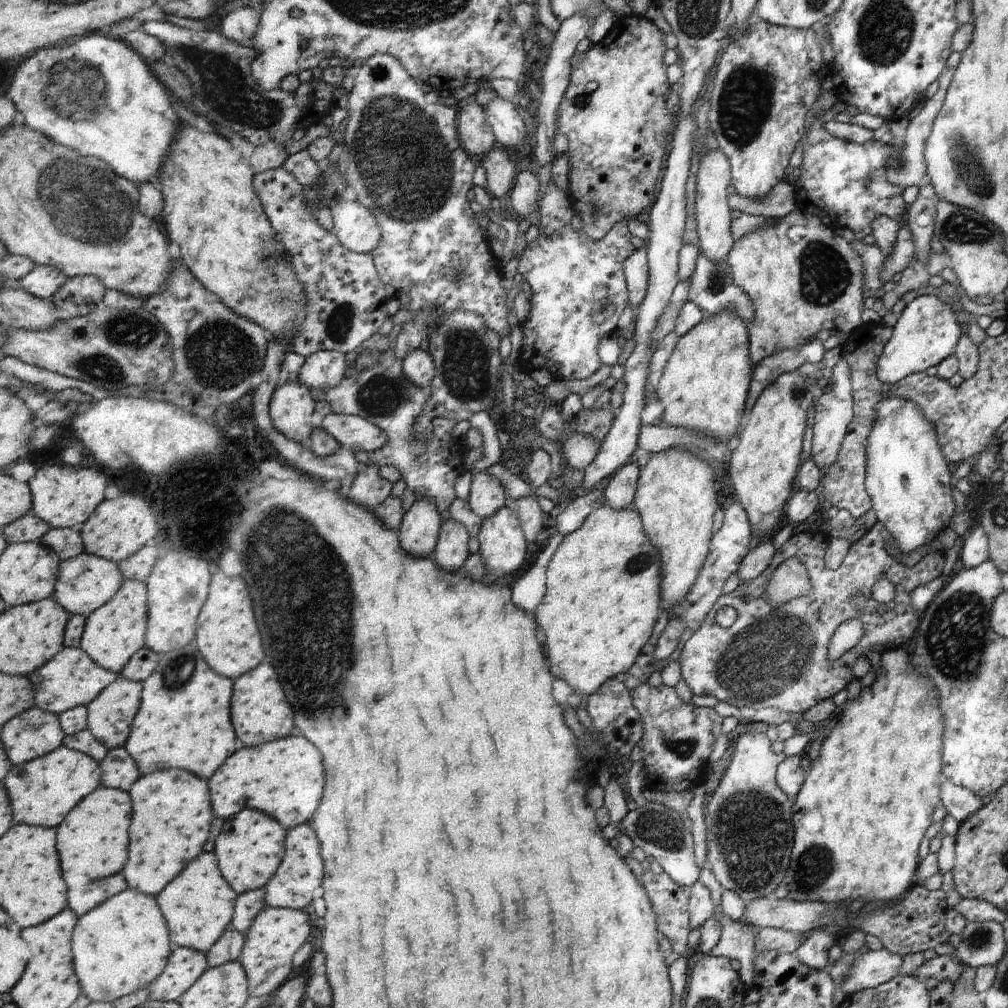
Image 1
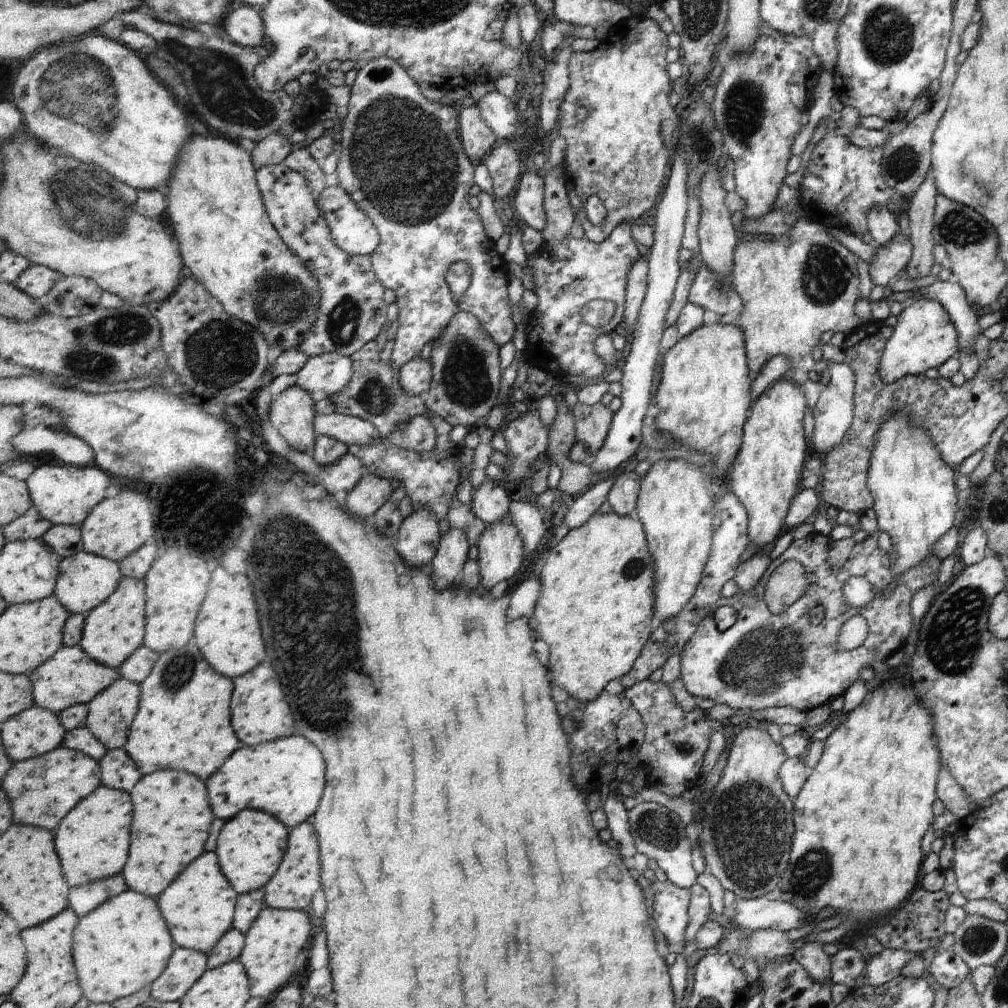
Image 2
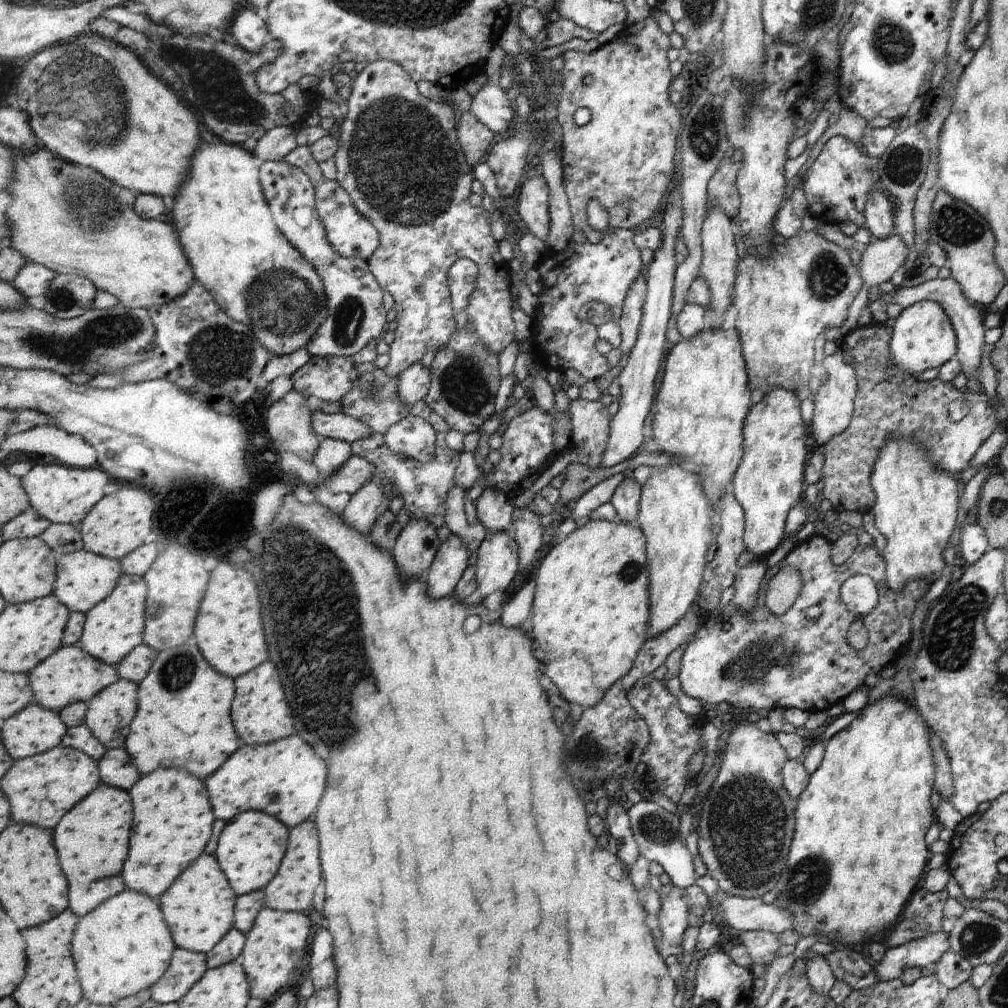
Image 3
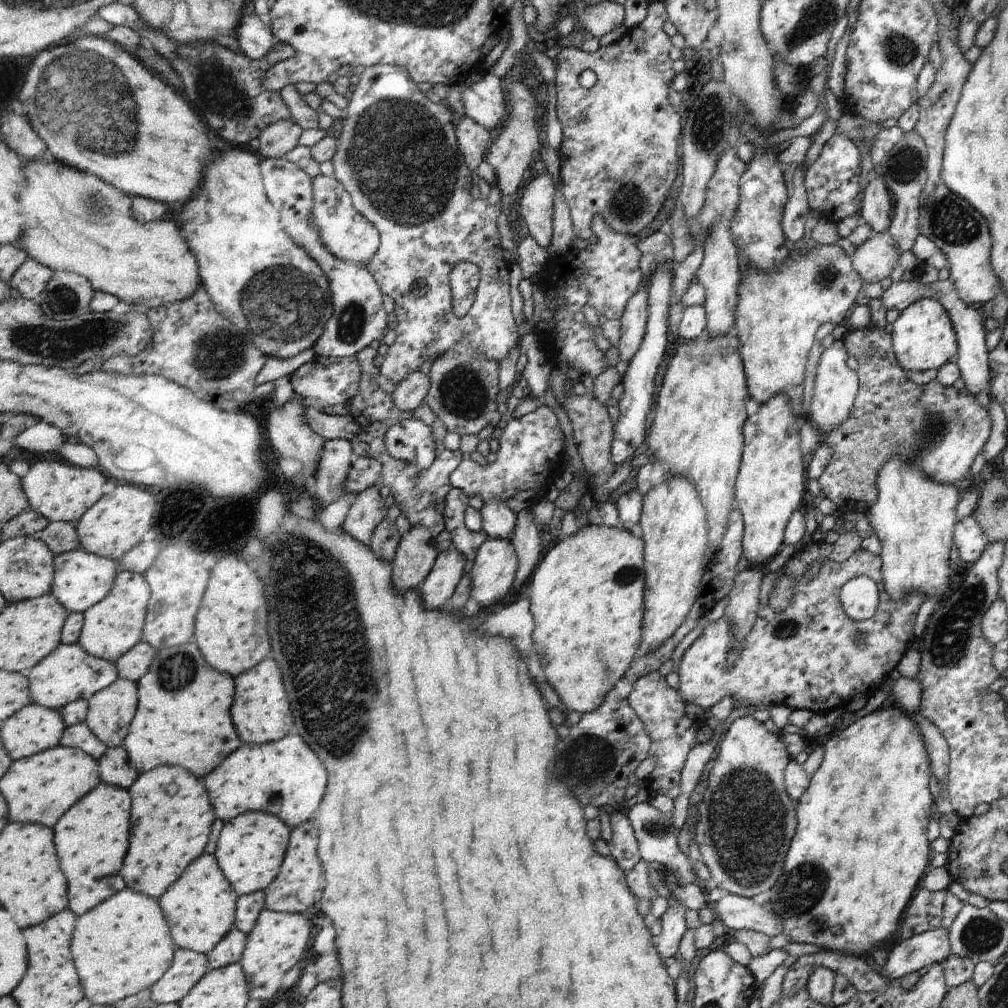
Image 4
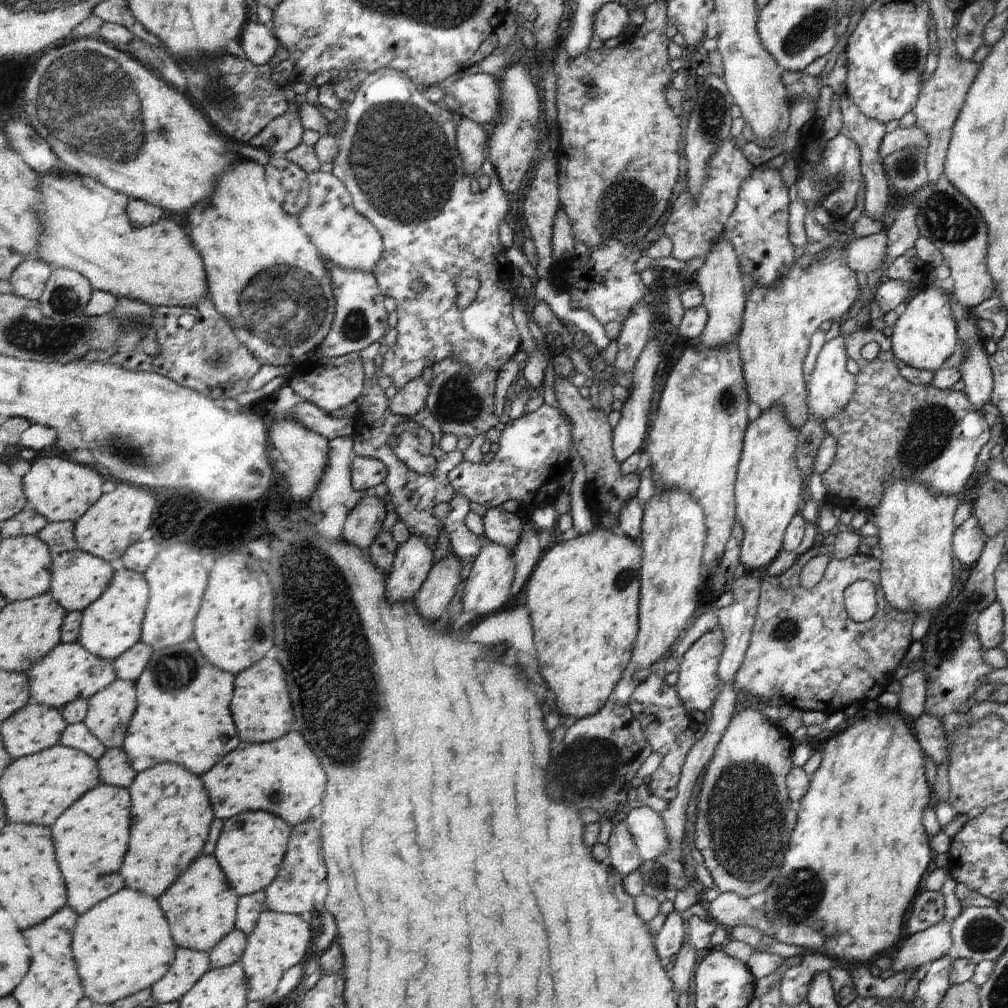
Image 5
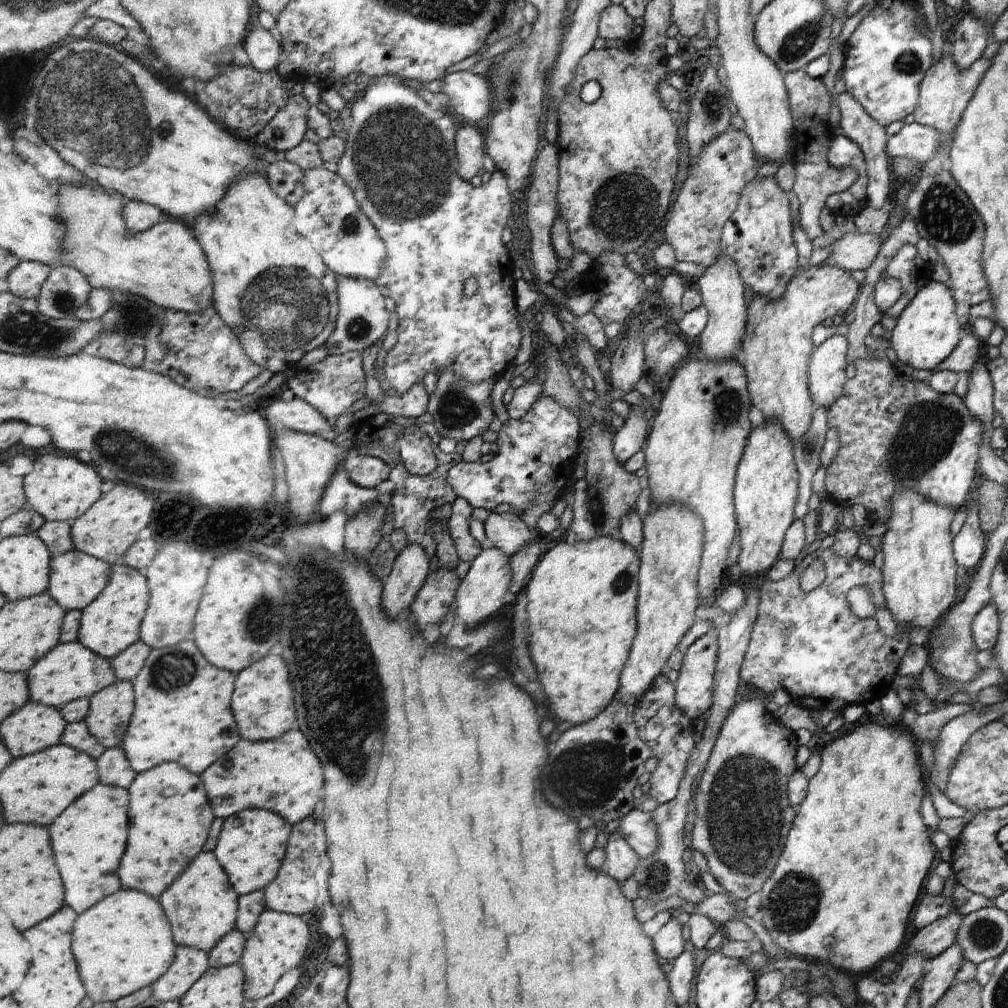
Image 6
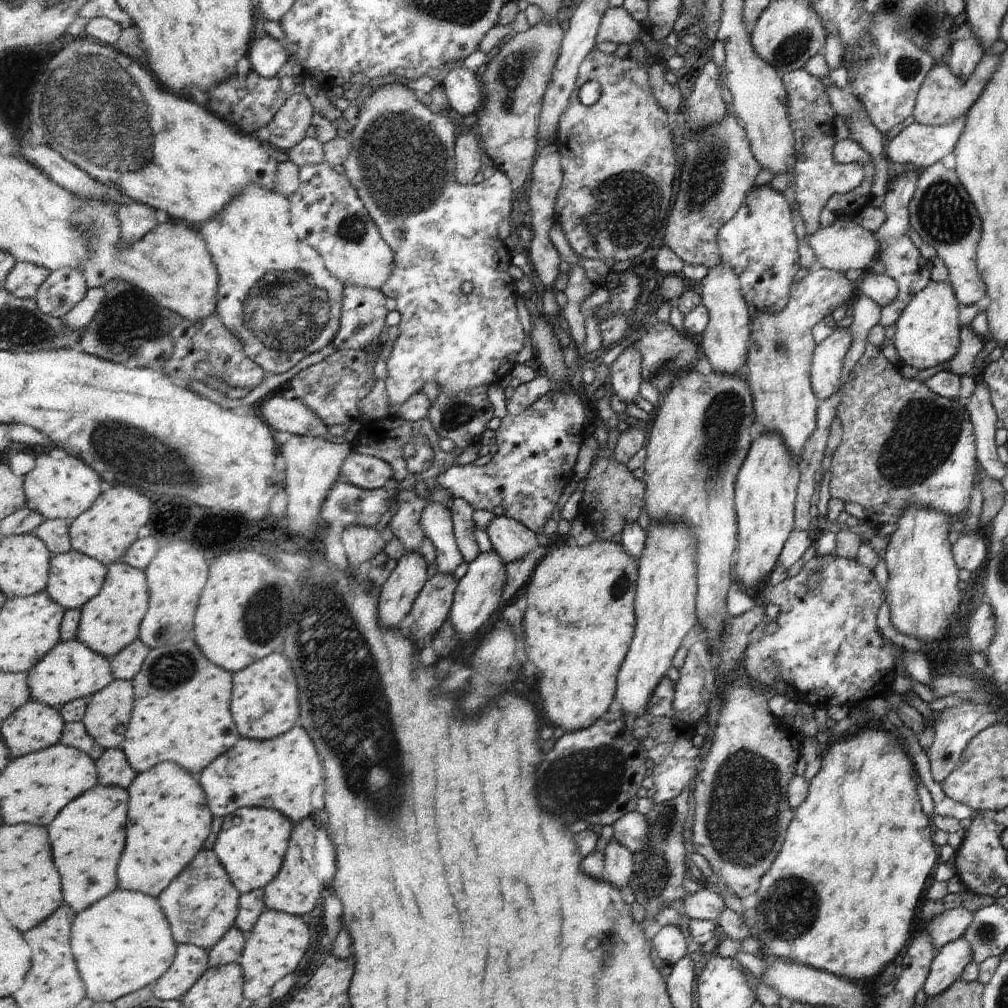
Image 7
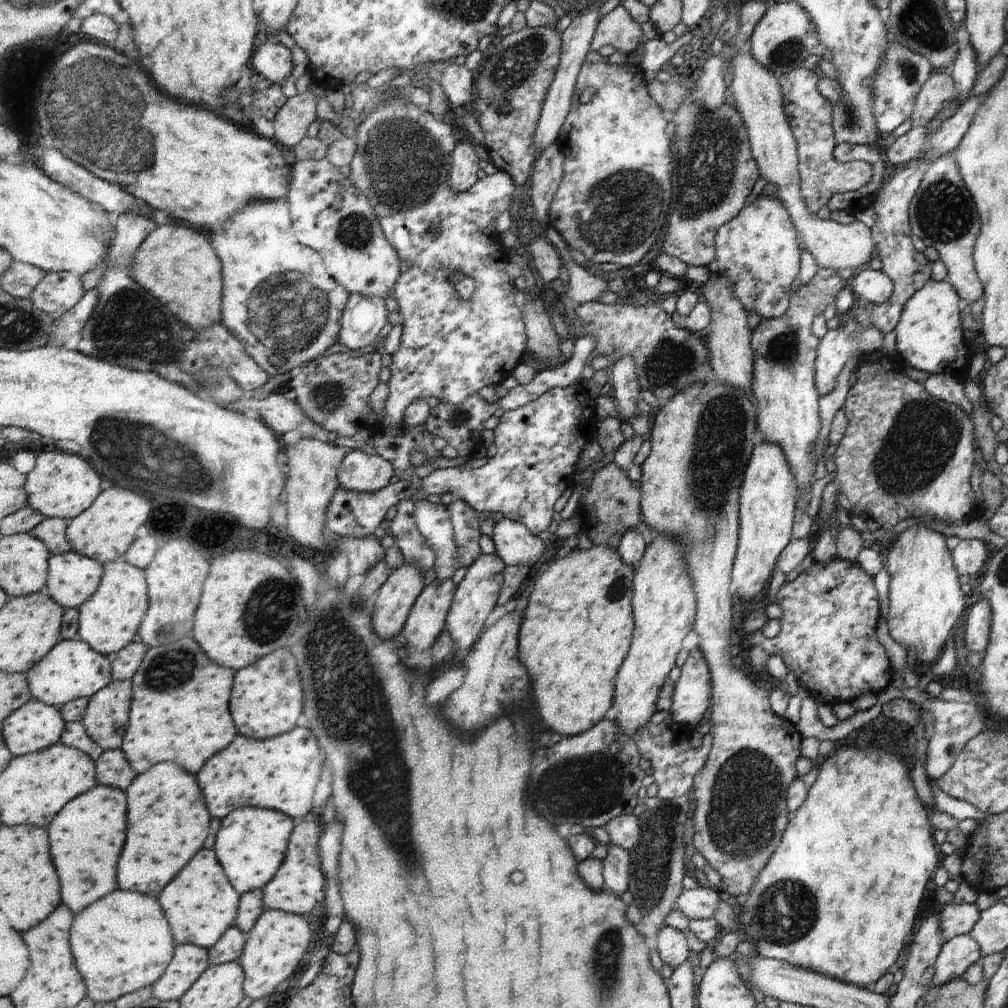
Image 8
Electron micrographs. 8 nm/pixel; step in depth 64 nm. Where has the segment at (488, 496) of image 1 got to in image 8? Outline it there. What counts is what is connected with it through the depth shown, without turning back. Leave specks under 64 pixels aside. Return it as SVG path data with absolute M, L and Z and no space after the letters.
M505 517L496 523L492 538L496 543L498 554L507 566L520 564L534 566L548 550L546 542L524 523Z

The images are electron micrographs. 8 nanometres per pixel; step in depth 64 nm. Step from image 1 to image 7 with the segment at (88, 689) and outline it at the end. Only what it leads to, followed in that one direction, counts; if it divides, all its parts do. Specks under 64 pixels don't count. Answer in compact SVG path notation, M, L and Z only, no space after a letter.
M79 638L62 641L36 668L29 672L29 685L33 699L54 708L63 708L73 700L93 697L108 688L115 680L113 661L90 648Z

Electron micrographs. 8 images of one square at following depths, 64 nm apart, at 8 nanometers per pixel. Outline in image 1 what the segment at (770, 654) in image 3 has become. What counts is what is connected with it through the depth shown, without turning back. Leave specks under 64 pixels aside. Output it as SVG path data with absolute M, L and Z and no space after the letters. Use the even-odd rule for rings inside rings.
M876 522L872 528L867 529L866 534L860 540L853 542L840 568L834 570L826 568L824 564L824 554L826 554L828 541L831 539L828 535L817 530L794 532L788 541L780 548L776 548L768 568L762 574L758 574L754 580L740 582L734 592L720 595L716 606L712 607L706 615L700 630L685 644L681 663L683 664L683 678L691 690L698 696L714 696L718 702L728 702L732 706L748 706L756 710L774 708L778 712L788 712L788 714L804 713L818 702L826 698L833 698L834 694L848 687L855 679L852 674L854 662L858 662L860 658L867 658L870 652L882 653L890 648L898 648L906 644L912 636L915 636L920 617L912 607L910 594L918 586L924 586L942 574L945 552L931 551L910 568L897 562L896 558L890 556L884 548L891 538L890 532L884 528L882 522ZM790 558L799 560L802 566L808 568L812 590L808 596L794 598L778 608L772 608L768 602L768 594L766 594L770 577L784 560ZM882 578L892 582L895 588L894 599L887 603L878 602L872 597L872 587ZM722 604L728 604L737 610L736 620L728 628L722 628L714 620ZM848 620L860 620L864 626L864 636L852 650L848 650L844 656L840 656L836 662L830 664L828 660L830 640L836 628Z

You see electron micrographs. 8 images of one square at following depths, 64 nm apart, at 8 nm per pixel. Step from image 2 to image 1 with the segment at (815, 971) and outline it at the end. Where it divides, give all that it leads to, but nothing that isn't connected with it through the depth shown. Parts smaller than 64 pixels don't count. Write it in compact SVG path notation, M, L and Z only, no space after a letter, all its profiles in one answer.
M818 928L803 941L798 950L795 950L795 954L802 964L808 964L808 968L828 971L829 948L836 942L839 942L839 939L831 933L831 930Z

